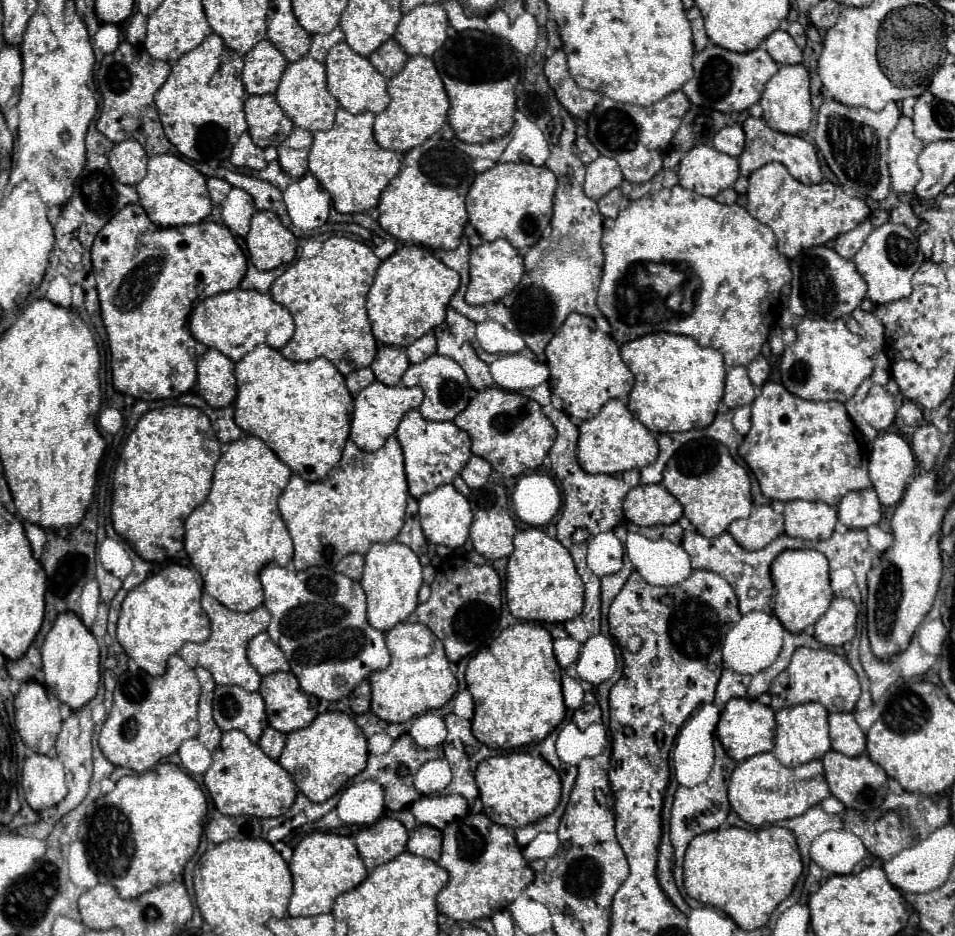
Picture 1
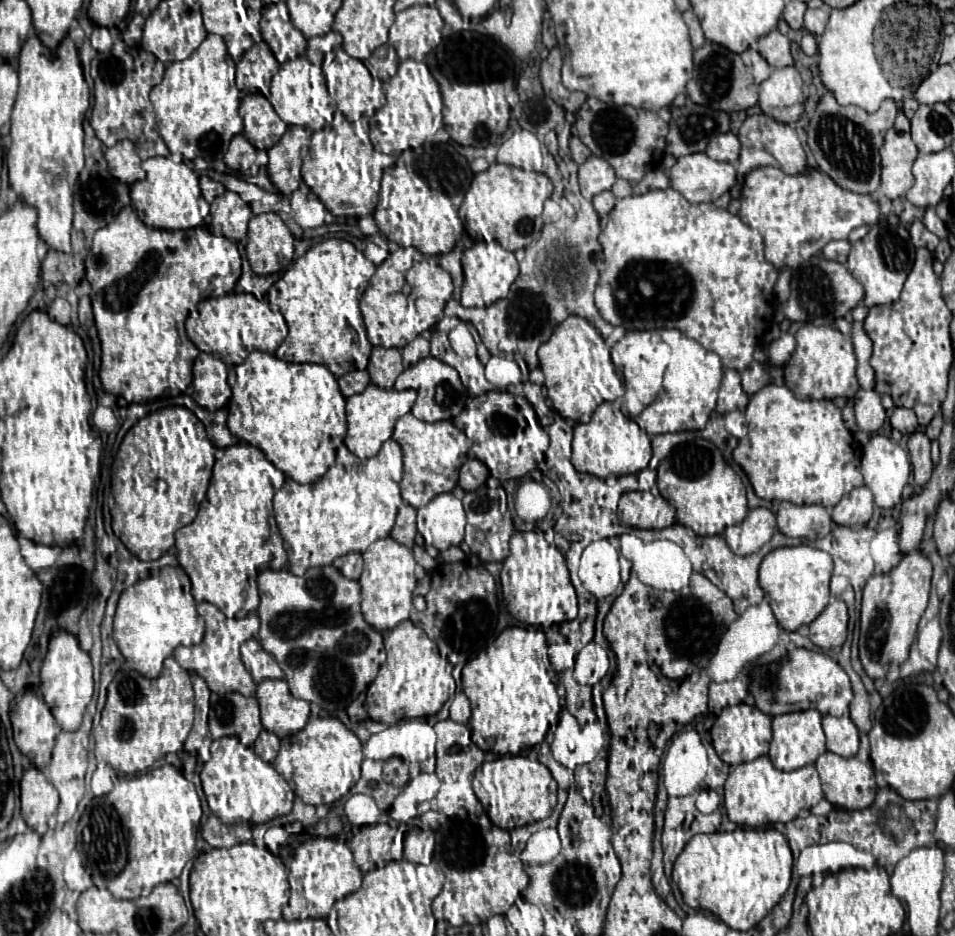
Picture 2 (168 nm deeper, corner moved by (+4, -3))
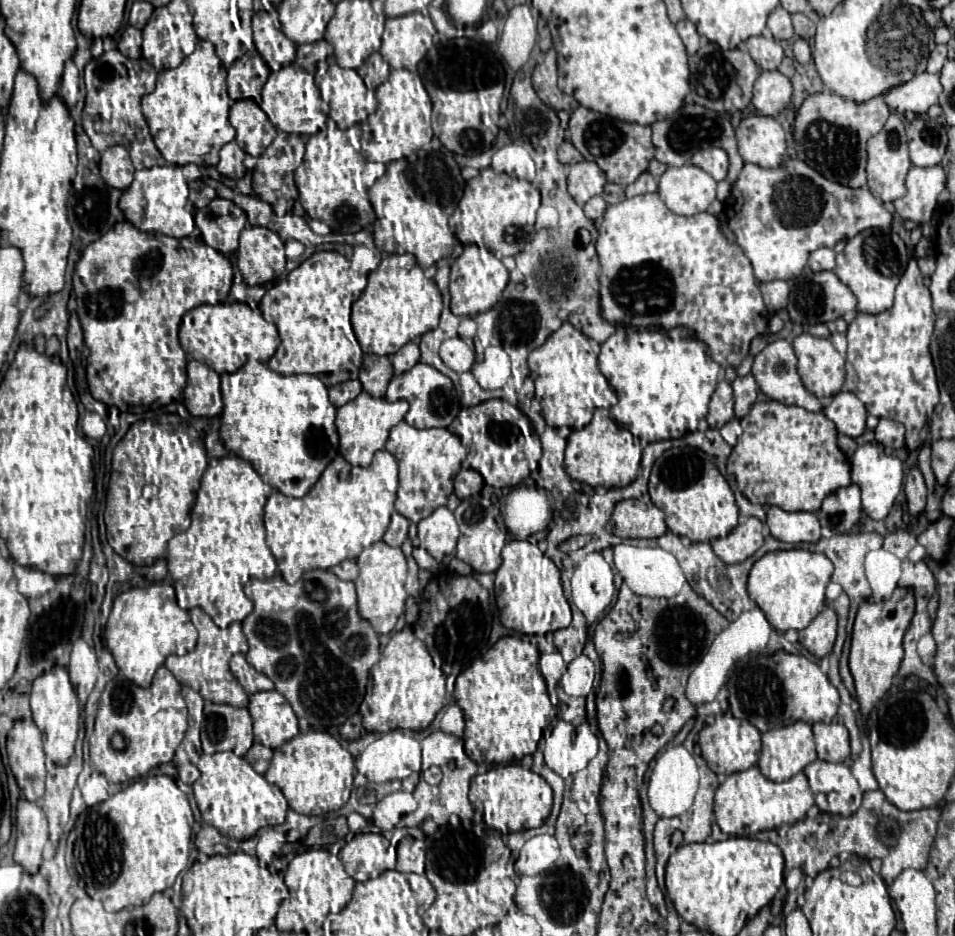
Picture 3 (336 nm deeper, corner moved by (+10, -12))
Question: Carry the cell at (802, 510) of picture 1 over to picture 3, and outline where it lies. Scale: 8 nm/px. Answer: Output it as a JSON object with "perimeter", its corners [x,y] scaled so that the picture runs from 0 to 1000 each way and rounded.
{"perimeter":[[[806,541],[802,560],[806,571],[819,579],[857,579],[859,558],[852,547],[823,547],[815,541]]]}

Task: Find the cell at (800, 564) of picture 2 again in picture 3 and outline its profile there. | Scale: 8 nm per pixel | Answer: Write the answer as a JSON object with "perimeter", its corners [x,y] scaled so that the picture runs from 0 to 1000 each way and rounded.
{"perimeter":[[[840,585],[804,590],[792,598],[785,609],[783,637],[796,647],[796,652],[800,652],[804,665],[808,665],[815,675],[827,671],[842,673],[863,652],[863,632],[871,611],[873,603],[859,590],[846,590]]]}

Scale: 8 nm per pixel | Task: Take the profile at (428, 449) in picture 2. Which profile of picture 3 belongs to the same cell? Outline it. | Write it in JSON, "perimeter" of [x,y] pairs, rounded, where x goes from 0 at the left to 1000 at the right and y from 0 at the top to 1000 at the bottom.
{"perimeter":[[[421,449],[408,459],[404,481],[415,489],[419,500],[415,545],[423,553],[427,553],[429,558],[440,558],[442,553],[448,553],[457,543],[467,538],[469,530],[475,526],[475,509],[480,506],[482,496],[488,489],[488,479],[477,464],[467,457],[438,459]]]}

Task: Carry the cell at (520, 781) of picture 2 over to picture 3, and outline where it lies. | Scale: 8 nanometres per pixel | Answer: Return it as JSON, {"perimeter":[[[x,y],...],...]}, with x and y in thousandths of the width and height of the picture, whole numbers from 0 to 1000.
{"perimeter":[[[521,816],[511,825],[494,831],[492,857],[496,865],[505,868],[507,878],[513,885],[521,887],[524,891],[534,891],[570,880],[578,865],[578,842],[568,829],[557,823],[549,823],[542,816]]]}

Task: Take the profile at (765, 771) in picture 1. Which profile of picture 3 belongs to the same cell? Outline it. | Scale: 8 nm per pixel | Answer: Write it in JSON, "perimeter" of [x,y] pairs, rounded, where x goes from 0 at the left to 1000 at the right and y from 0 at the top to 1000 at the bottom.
{"perimeter":[[[794,818],[764,827],[750,844],[748,872],[756,889],[766,893],[785,893],[798,887],[810,887],[817,880],[831,880],[844,872],[844,865],[852,859],[846,831],[838,825],[823,835],[808,835],[800,831]]]}

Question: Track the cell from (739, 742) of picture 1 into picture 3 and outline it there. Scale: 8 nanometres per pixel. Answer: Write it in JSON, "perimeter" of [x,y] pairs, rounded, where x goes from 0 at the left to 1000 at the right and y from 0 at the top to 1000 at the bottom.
{"perimeter":[[[758,763],[750,767],[746,774],[737,776],[731,784],[731,797],[735,810],[739,812],[741,821],[750,827],[769,827],[775,823],[783,823],[794,814],[796,808],[796,782],[783,769],[773,769],[766,763]]]}

